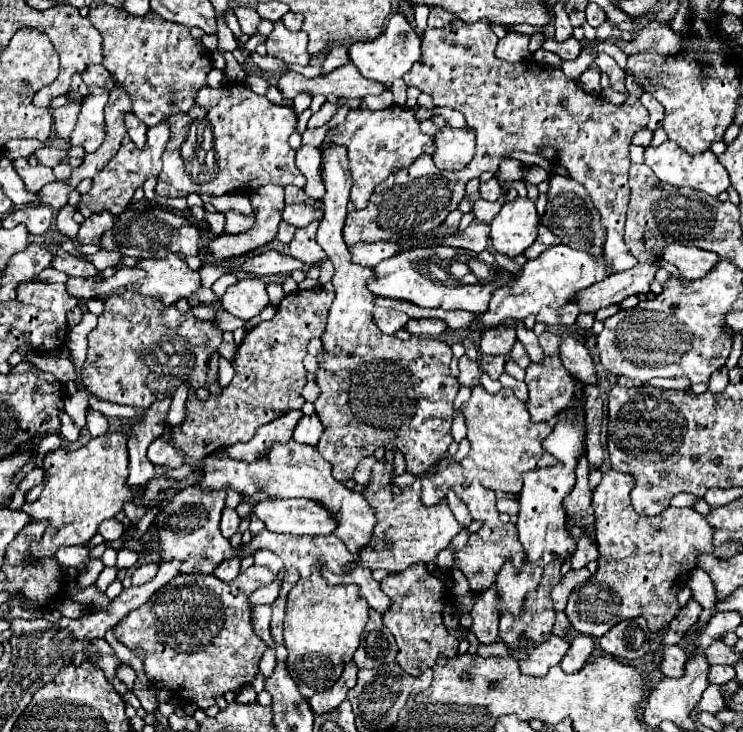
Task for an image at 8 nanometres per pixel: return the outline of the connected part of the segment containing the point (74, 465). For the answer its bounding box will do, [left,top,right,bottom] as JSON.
[22,432,134,558]

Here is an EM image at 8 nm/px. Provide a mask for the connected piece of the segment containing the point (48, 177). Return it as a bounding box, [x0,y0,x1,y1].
[14,158,54,192]

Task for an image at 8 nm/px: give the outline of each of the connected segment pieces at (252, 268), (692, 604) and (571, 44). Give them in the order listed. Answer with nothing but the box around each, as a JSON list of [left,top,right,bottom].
[[242,250,310,276],[662,598,702,644],[542,38,582,60]]

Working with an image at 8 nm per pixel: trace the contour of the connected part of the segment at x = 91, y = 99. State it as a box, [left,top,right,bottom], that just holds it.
[70,86,108,152]

